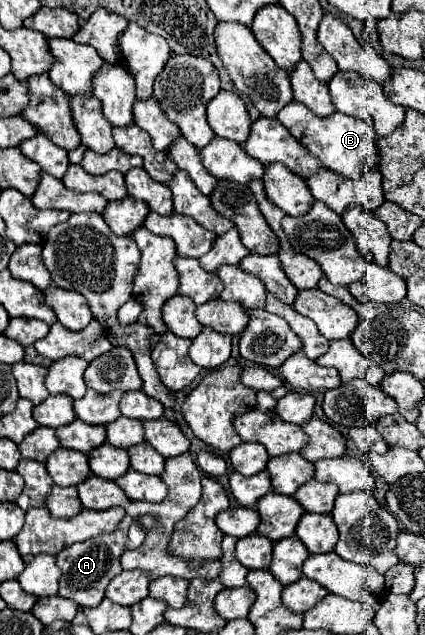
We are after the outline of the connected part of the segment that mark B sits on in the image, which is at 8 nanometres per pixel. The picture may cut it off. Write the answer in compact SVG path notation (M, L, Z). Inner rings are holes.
M290 101L276 115L276 119L280 119L280 123L296 137L296 141L300 145L304 145L312 155L316 155L322 161L322 165L340 173L342 177L358 179L362 173L364 161L368 161L370 165L378 163L378 149L376 149L376 137L378 135L376 135L372 121L342 115L338 111L328 115L328 117L318 117L310 109L306 109L306 105L302 105L298 101Z

